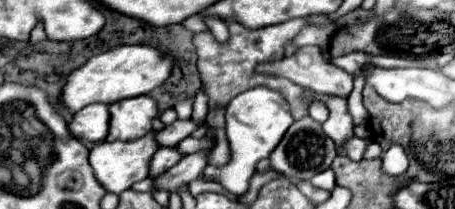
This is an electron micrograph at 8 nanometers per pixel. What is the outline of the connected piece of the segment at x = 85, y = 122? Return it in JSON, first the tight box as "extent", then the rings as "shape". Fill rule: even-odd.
{"extent":[69,104,109,142],"shape":[[[89,104],[87,108],[75,112],[69,124],[71,136],[89,142],[105,140],[107,130],[109,130],[109,110],[105,104]]]}

